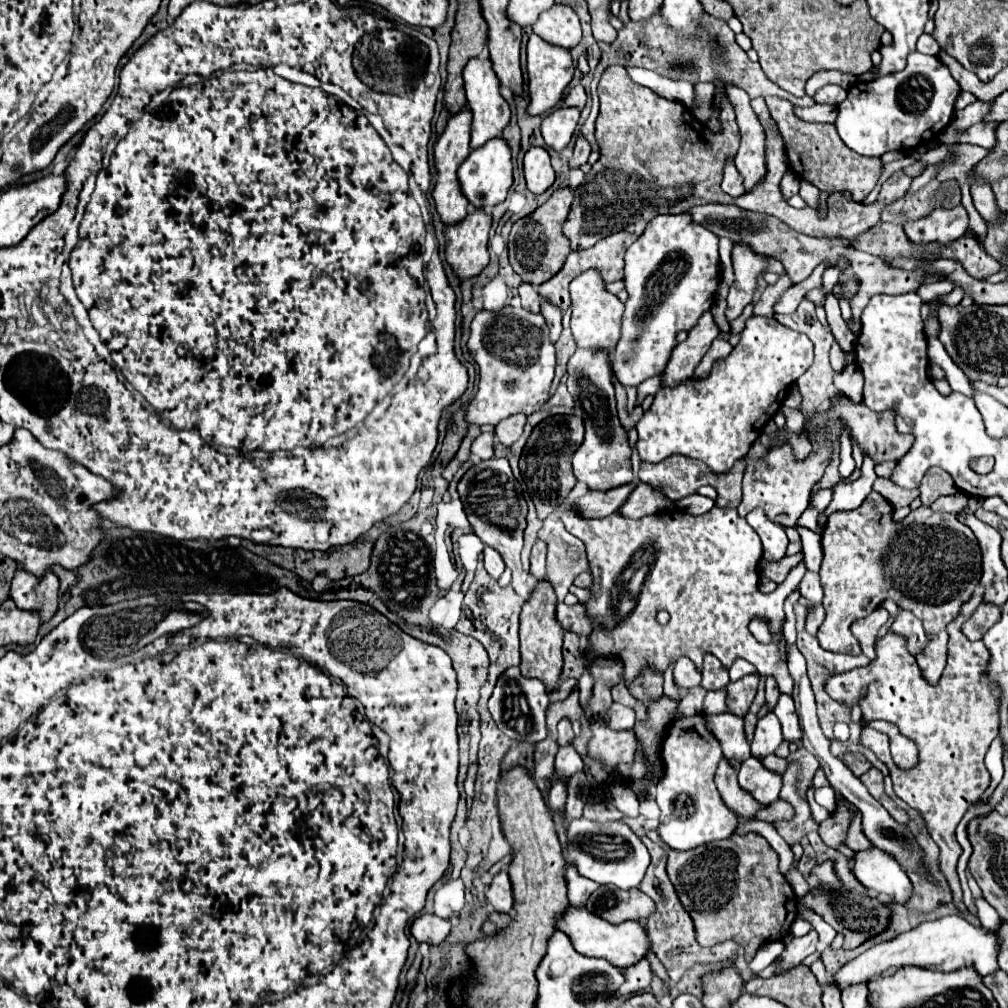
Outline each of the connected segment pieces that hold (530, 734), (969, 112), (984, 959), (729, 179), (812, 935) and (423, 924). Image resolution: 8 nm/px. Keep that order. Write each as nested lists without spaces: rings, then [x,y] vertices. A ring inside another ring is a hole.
[[[509,668],[497,680],[493,696],[489,698],[489,712],[497,728],[503,734],[507,734],[511,740],[531,742],[531,744],[537,744],[547,738],[547,724],[545,724],[547,706],[549,706],[549,696],[541,680],[525,680],[519,668]]]
[[[979,100],[975,102],[975,104],[971,104],[971,106],[967,106],[959,115],[954,115],[953,120],[951,122],[952,126],[955,126],[957,130],[965,130],[965,128],[969,128],[971,124],[977,124],[977,122],[983,122],[983,116],[985,116],[985,112],[989,112],[989,108],[991,108],[991,104],[993,102],[989,102],[989,104],[981,104]]]
[[[945,916],[933,922],[925,922],[911,932],[905,932],[889,942],[877,944],[865,954],[857,956],[855,960],[847,962],[841,966],[831,982],[839,988],[845,990],[849,986],[869,982],[875,976],[881,976],[887,968],[903,968],[903,966],[921,966],[921,968],[931,968],[939,972],[955,972],[959,968],[975,968],[977,974],[983,978],[987,974],[993,974],[997,970],[997,934],[983,930],[981,926],[969,924],[963,916]]]
[[[727,160],[727,162],[725,162],[721,188],[723,188],[723,192],[727,192],[729,196],[741,196],[741,194],[745,194],[745,188],[743,188],[743,176],[737,172],[733,160]]]
[[[811,930],[809,934],[801,936],[801,938],[793,938],[785,944],[785,950],[777,956],[777,970],[775,974],[785,974],[789,970],[793,970],[795,966],[799,966],[809,954],[815,952],[815,946],[817,946],[817,932]]]
[[[423,914],[415,918],[411,924],[411,934],[415,936],[417,942],[427,942],[427,944],[441,944],[451,930],[451,922],[445,918],[439,918],[435,914]]]

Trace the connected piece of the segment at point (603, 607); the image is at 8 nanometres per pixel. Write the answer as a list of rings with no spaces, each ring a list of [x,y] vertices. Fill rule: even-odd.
[[[565,502],[559,510],[561,510],[561,520],[565,528],[585,544],[589,572],[593,576],[593,584],[589,588],[591,596],[583,604],[587,616],[593,622],[593,632],[587,636],[585,648],[581,648],[589,662],[595,662],[599,658],[621,660],[623,680],[631,682],[641,672],[647,672],[647,670],[663,674],[669,662],[679,660],[681,656],[691,658],[699,672],[703,672],[705,654],[717,656],[723,668],[727,670],[737,658],[743,658],[751,662],[759,674],[775,678],[781,694],[793,696],[793,678],[787,672],[785,658],[779,652],[779,636],[785,622],[783,602],[775,600],[773,594],[761,594],[757,590],[759,562],[763,554],[761,538],[747,524],[746,519],[739,516],[736,509],[715,506],[707,514],[699,514],[699,516],[691,516],[683,510],[669,510],[669,512],[643,516],[639,520],[625,520],[619,514],[613,514],[601,520],[585,520],[577,516],[575,508],[569,502]],[[635,576],[641,578],[641,584],[639,584],[639,592],[635,594],[635,608],[629,614],[629,586]],[[659,610],[669,612],[669,622],[663,626],[657,624],[655,620]],[[757,616],[769,622],[771,644],[757,642],[749,632],[747,626]]]

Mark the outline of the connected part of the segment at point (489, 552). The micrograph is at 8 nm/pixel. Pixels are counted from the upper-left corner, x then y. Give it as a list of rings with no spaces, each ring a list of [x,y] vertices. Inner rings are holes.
[[[485,546],[483,548],[483,556],[485,556],[485,570],[489,572],[489,576],[493,576],[497,580],[503,574],[503,570],[505,570],[505,564],[503,564],[501,554],[495,548]]]

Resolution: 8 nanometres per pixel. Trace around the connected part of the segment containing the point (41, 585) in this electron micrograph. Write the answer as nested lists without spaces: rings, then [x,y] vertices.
[[[17,568],[15,578],[11,582],[11,598],[17,608],[37,612],[41,616],[41,622],[47,622],[57,612],[57,594],[59,578],[55,574],[47,572],[43,580],[37,580],[35,576],[29,576],[29,572]]]

